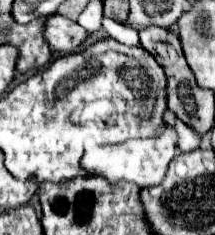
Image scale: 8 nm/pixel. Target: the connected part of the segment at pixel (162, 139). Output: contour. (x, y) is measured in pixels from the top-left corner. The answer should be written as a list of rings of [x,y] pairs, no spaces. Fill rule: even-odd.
[[[165,123],[157,137],[129,139],[129,141],[114,145],[96,145],[87,148],[83,157],[81,157],[81,167],[89,173],[89,177],[103,177],[111,185],[119,183],[119,181],[129,181],[129,183],[135,183],[141,189],[149,189],[149,187],[163,183],[171,159],[179,153],[177,139],[179,137],[177,137],[175,125]]]

